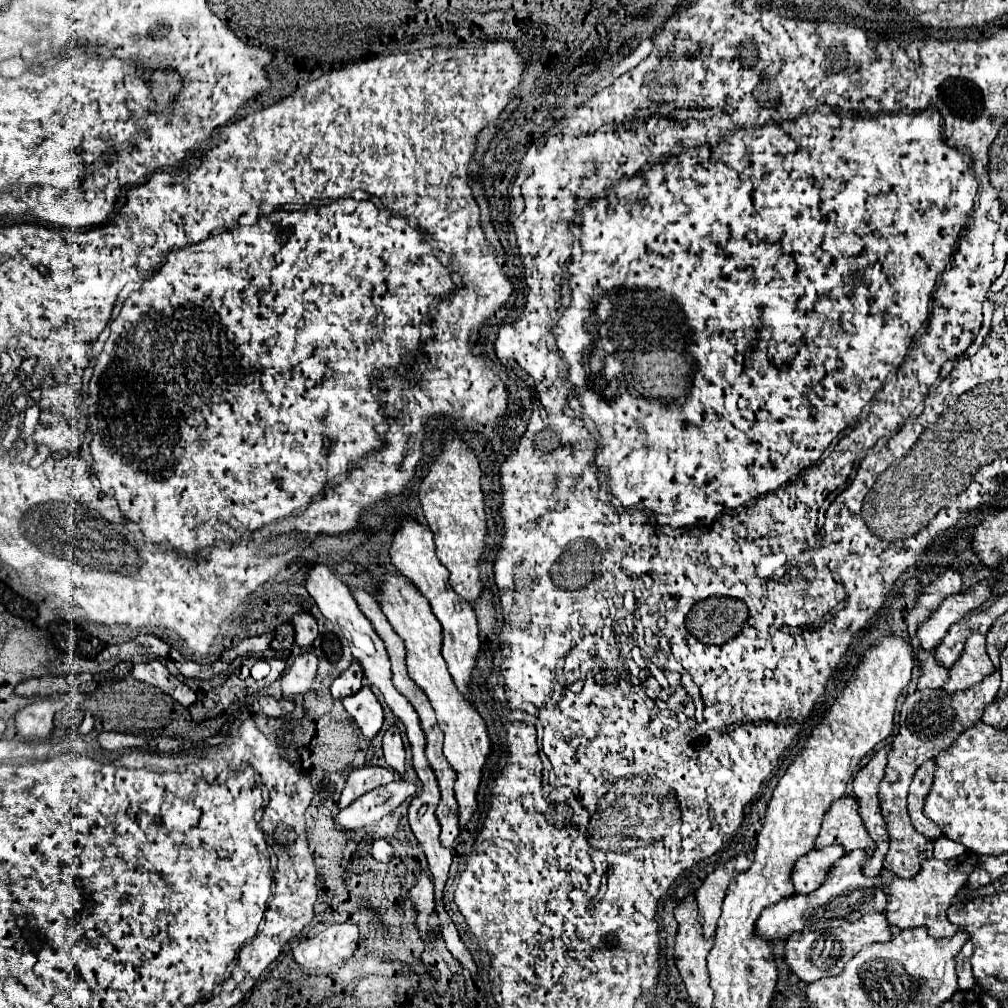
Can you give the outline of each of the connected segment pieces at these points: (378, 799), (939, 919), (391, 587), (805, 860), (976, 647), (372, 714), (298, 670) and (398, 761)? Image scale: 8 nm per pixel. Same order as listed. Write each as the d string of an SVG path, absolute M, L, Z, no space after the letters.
M399 779L385 787L377 787L369 793L361 795L349 807L341 809L335 819L343 829L359 829L359 827L375 823L383 815L395 811L405 799L413 797L415 793L417 793L415 783Z
M963 855L961 859L949 859L949 861L929 859L921 865L917 877L893 879L887 887L887 905L885 905L887 923L899 929L927 927L927 933L935 939L953 937L957 933L957 927L949 923L945 913L947 907L951 905L951 899L967 883L967 877L973 871L973 867L975 867L975 855Z
M385 575L383 581L377 585L377 593L381 611L385 613L395 633L405 641L409 677L427 695L431 707L437 713L437 723L445 733L443 755L457 773L455 797L459 801L461 827L465 827L477 809L475 795L481 781L481 769L491 751L485 721L479 717L479 713L473 709L469 701L461 699L461 693L457 691L457 685L453 683L453 677L445 667L445 659L441 655L441 623L437 623L437 617L433 615L429 601L403 575Z
M831 845L821 851L809 851L809 855L803 855L793 865L793 887L795 893L807 895L821 887L821 883L827 879L829 867L843 857L843 847Z
M973 633L967 639L961 657L949 669L949 681L945 681L943 689L947 693L955 693L959 689L973 687L973 685L981 683L981 679L985 675L991 675L993 671L995 671L993 663L985 651L985 635Z
M363 685L357 693L343 699L343 707L357 721L367 739L373 739L383 725L383 707L377 701L369 685Z
M305 651L295 657L293 665L285 669L281 675L281 689L285 697L295 697L301 693L307 693L317 673L317 655L311 651Z
M391 725L385 733L383 733L383 753L385 753L385 761L393 767L393 771L397 771L399 775L405 773L405 747L399 735L397 725Z

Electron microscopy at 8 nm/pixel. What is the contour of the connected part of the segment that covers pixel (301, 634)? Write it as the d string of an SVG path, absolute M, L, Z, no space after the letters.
M301 611L301 613L295 613L291 623L295 627L295 643L299 647L313 645L315 637L317 637L317 619L311 613Z

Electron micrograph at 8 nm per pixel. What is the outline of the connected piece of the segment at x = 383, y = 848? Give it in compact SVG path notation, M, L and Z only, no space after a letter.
M375 839L373 845L371 845L371 855L377 861L389 863L391 861L391 855L393 855L393 847L385 839Z

